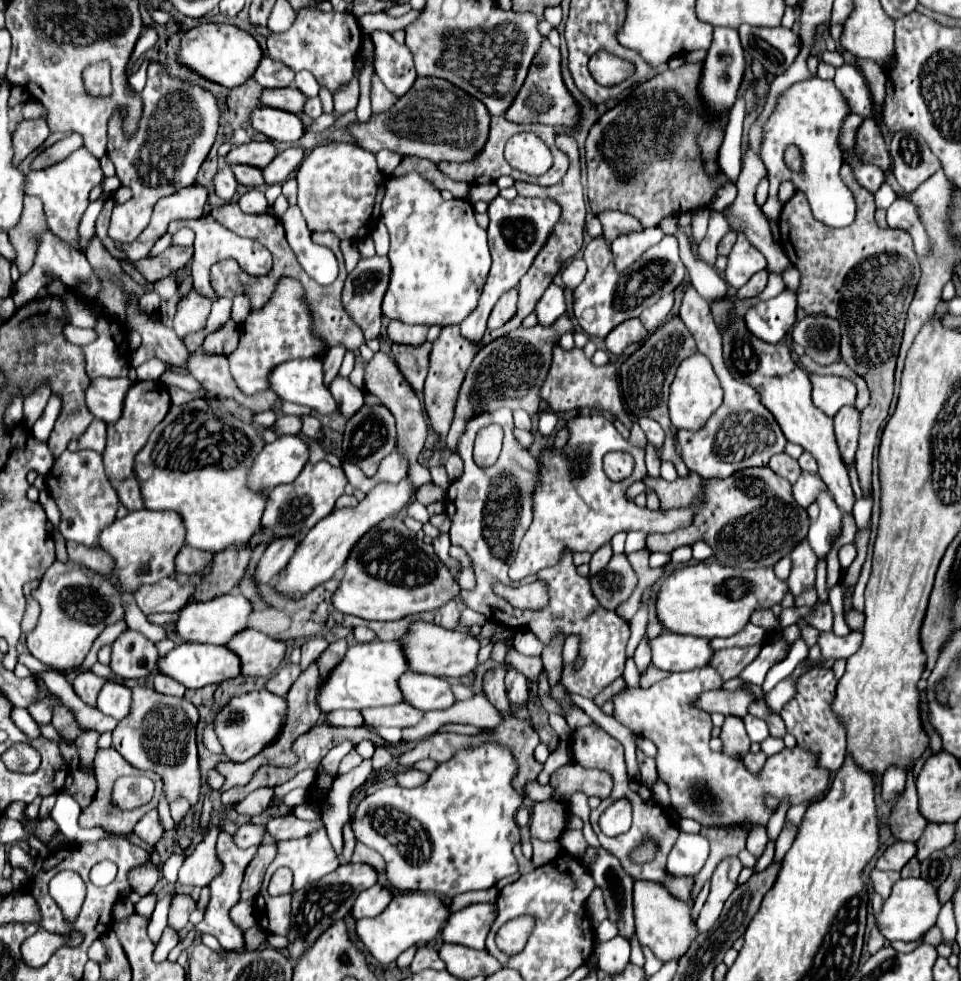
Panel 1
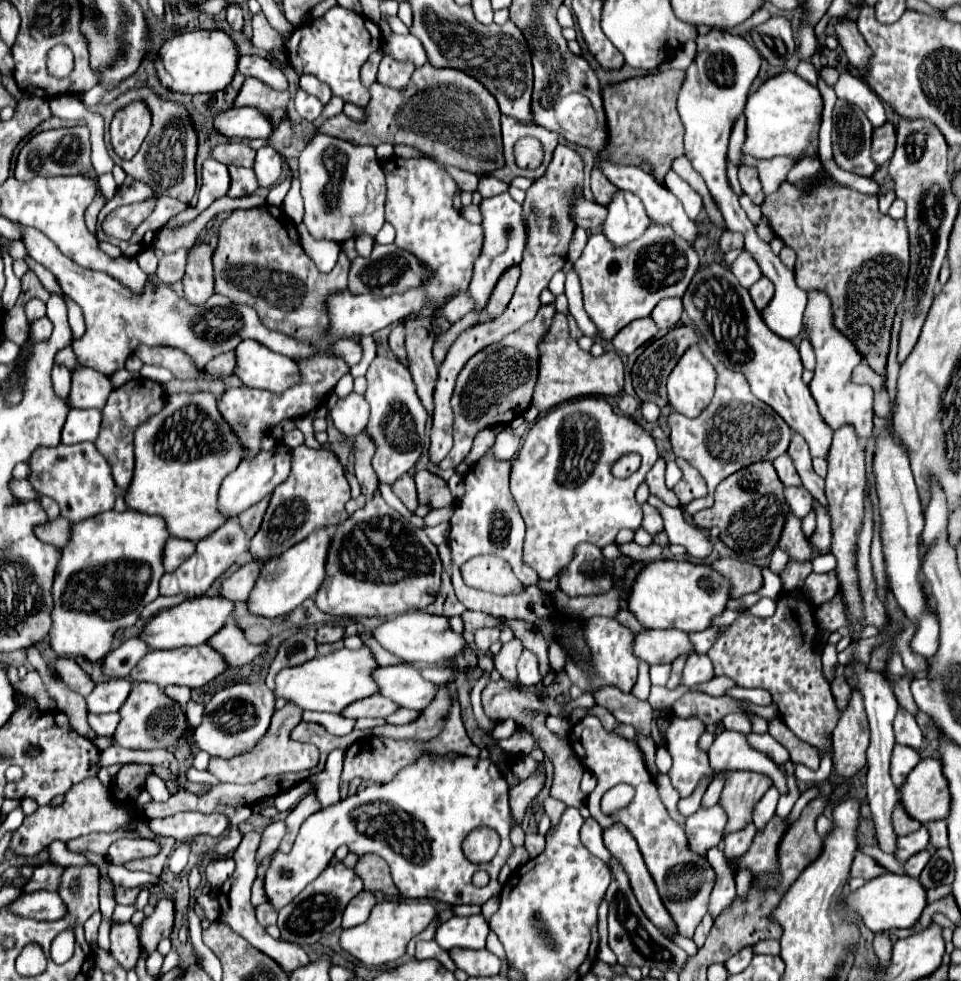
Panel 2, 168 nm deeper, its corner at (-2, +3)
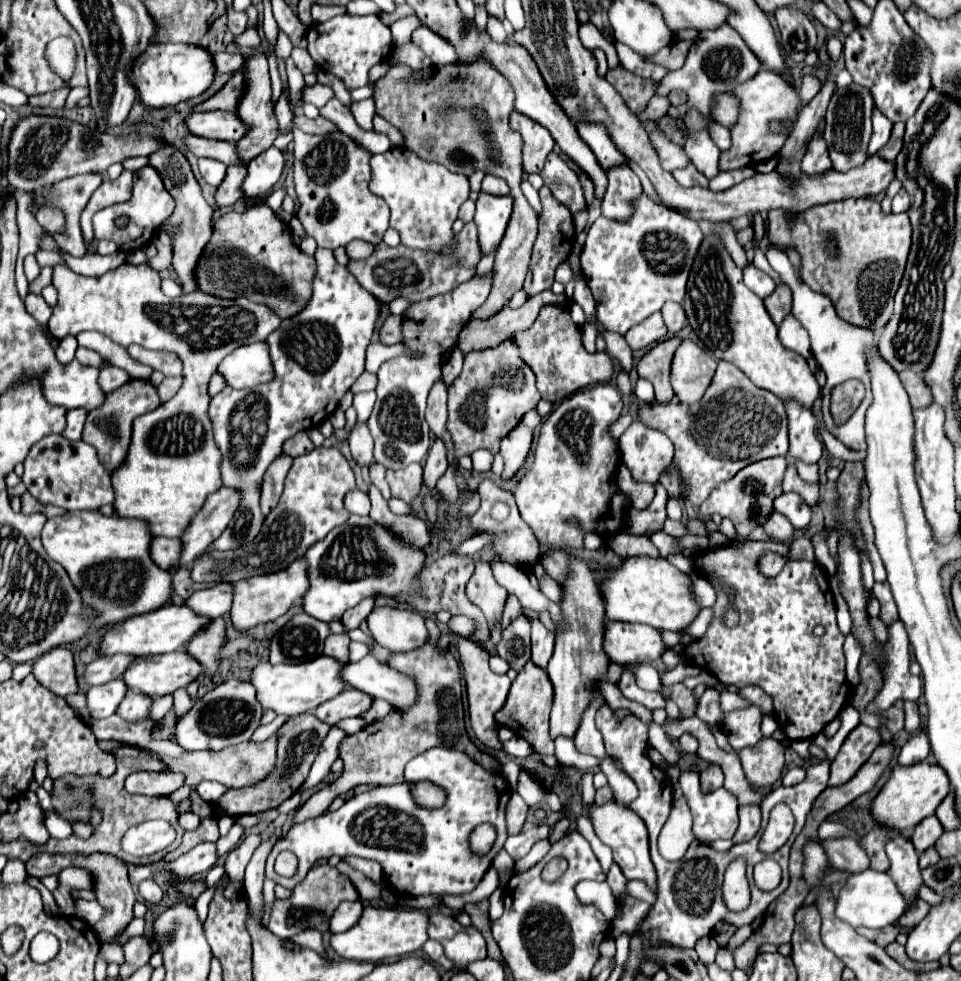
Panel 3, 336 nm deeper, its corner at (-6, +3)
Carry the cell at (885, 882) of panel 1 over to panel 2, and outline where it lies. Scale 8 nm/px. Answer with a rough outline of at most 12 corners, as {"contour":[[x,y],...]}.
{"contour":[[856,853],[852,877],[874,879],[888,871],[874,857]]}

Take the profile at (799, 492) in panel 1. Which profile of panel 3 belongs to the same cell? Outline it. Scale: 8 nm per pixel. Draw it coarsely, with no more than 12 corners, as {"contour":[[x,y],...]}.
{"contour":[[782,493],[774,511],[802,529],[810,523],[812,509],[796,493]]}

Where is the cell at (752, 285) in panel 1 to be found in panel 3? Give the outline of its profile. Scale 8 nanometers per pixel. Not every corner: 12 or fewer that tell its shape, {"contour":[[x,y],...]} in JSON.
{"contour":[[788,285],[764,299],[774,323],[792,313],[792,291]]}

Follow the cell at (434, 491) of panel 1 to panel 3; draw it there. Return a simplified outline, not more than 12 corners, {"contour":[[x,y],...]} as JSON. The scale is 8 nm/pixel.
{"contour":[[422,465],[386,471],[392,497],[408,505],[420,495]]}

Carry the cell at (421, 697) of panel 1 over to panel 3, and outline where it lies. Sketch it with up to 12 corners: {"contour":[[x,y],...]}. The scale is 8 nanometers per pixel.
{"contour":[[366,655],[344,663],[348,687],[396,707],[416,701],[416,685]]}

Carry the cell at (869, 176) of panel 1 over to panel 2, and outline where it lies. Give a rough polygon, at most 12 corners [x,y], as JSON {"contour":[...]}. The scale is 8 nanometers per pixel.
{"contour":[[836,101],[832,151],[840,169],[872,177],[872,123]]}

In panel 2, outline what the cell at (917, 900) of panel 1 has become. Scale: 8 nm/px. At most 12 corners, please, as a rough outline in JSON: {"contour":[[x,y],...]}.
{"contour":[[884,873],[850,893],[856,921],[878,933],[916,925],[928,901],[910,875]]}

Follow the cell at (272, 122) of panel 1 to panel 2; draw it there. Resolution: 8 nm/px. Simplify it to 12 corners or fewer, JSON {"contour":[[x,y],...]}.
{"contour":[[232,107],[214,119],[218,133],[234,139],[268,139],[270,115]]}

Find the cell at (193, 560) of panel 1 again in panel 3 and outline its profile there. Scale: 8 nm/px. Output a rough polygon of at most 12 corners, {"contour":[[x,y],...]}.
{"contour":[[154,537],[150,555],[160,569],[174,567],[180,539]]}

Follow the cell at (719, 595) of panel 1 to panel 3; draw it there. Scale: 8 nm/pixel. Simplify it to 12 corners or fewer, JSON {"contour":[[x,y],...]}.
{"contour":[[662,557],[600,577],[606,619],[686,629],[690,577]]}

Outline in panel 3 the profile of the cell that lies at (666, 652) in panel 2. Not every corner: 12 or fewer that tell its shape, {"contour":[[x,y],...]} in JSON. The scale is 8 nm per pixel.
{"contour":[[606,621],[604,653],[618,665],[654,663],[660,631]]}

